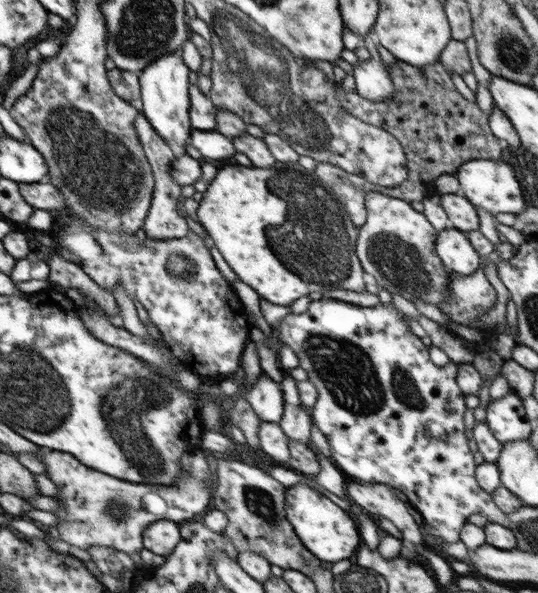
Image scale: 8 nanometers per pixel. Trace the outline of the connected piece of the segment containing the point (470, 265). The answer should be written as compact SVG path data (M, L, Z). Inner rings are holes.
M444 229L437 235L436 254L448 271L459 275L472 275L482 263L464 232Z

